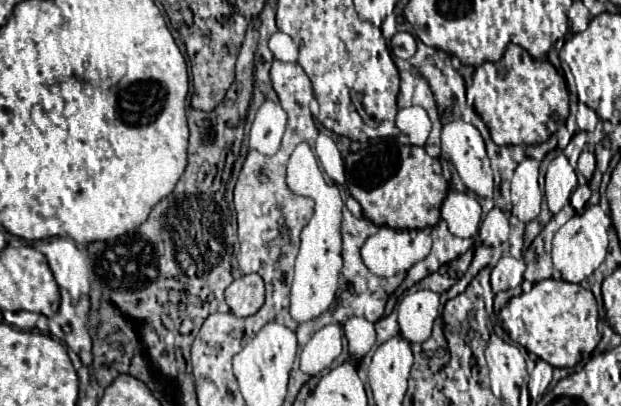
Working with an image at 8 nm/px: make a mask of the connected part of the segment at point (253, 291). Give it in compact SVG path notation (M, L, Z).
M258 274L234 280L226 288L226 304L234 316L252 316L264 304L264 282Z

